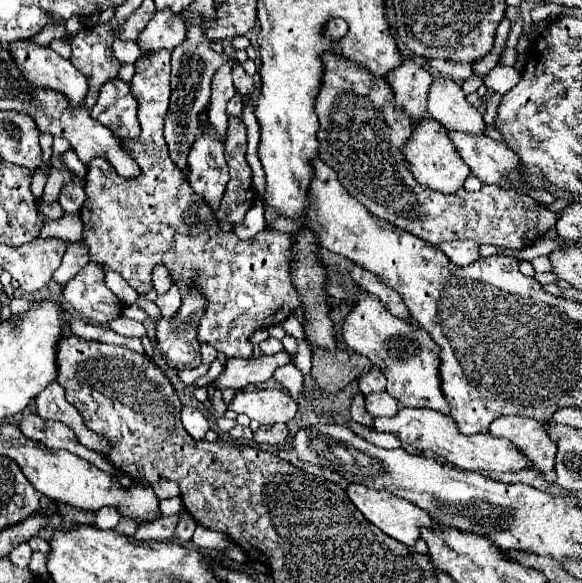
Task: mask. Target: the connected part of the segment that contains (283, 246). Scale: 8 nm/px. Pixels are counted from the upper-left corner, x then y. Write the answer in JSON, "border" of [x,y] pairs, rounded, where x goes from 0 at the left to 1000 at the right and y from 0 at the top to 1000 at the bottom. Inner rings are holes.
{"border":[[[277,86],[277,89],[266,89],[266,93],[253,96],[253,99],[246,99],[239,110],[232,110],[235,123],[232,123],[232,130],[229,130],[229,137],[225,137],[225,154],[229,154],[229,161],[232,161],[232,168],[235,168],[235,175],[239,175],[242,233],[239,233],[229,247],[225,247],[225,244],[211,244],[211,250],[218,250],[218,257],[225,257],[225,264],[232,264],[232,274],[239,278],[246,298],[242,298],[239,305],[218,309],[218,305],[204,305],[204,302],[198,298],[198,292],[191,292],[191,285],[184,285],[184,278],[177,278],[174,271],[160,271],[160,274],[149,281],[149,288],[153,288],[149,302],[146,302],[146,333],[149,333],[149,343],[146,343],[143,357],[139,357],[139,370],[143,370],[143,384],[146,384],[146,391],[143,391],[143,412],[146,412],[149,422],[153,422],[153,439],[156,439],[160,449],[177,453],[177,456],[198,463],[201,470],[208,470],[208,473],[215,477],[215,484],[222,484],[222,491],[229,491],[239,504],[253,504],[253,501],[259,497],[259,463],[263,463],[270,453],[290,456],[294,473],[297,473],[297,480],[308,487],[308,497],[311,497],[311,501],[321,501],[321,491],[335,491],[345,504],[356,504],[359,521],[356,521],[356,539],[345,545],[345,556],[342,556],[342,576],[338,576],[342,587],[363,590],[373,604],[383,604],[390,614],[428,614],[428,611],[435,611],[435,604],[431,604],[431,587],[428,587],[431,569],[438,569],[438,566],[445,566],[445,563],[462,563],[462,559],[483,556],[493,542],[500,542],[500,535],[503,535],[507,528],[517,525],[514,504],[510,504],[510,497],[507,497],[507,491],[503,491],[503,484],[500,484],[500,473],[497,473],[497,467],[500,467],[500,463],[497,463],[497,453],[500,453],[500,439],[503,439],[503,436],[500,436],[500,419],[503,419],[503,412],[500,412],[497,401],[469,398],[469,401],[448,401],[448,412],[445,412],[445,415],[438,415],[438,412],[435,412],[435,415],[418,415],[418,412],[411,412],[400,398],[387,398],[376,391],[376,377],[393,377],[397,384],[414,381],[418,370],[421,370],[421,364],[428,360],[428,353],[438,346],[438,326],[435,326],[435,319],[431,319],[431,288],[424,285],[424,274],[421,274],[424,240],[421,240],[421,213],[418,213],[418,206],[411,206],[411,202],[393,202],[393,223],[390,223],[390,244],[387,244],[387,271],[390,271],[390,285],[393,285],[393,292],[397,292],[397,309],[393,309],[393,316],[390,316],[390,329],[387,329],[383,346],[380,346],[380,357],[376,357],[373,364],[366,364],[335,329],[328,329],[325,312],[314,309],[314,298],[308,298],[308,292],[301,292],[301,281],[294,278],[294,271],[290,271],[290,264],[287,264],[287,247],[284,247],[284,237],[280,237],[280,206],[284,206],[284,192],[287,192],[287,182],[290,182],[290,161],[294,161],[294,151],[290,151],[290,106],[294,106],[294,89],[290,89],[290,86]]]}

